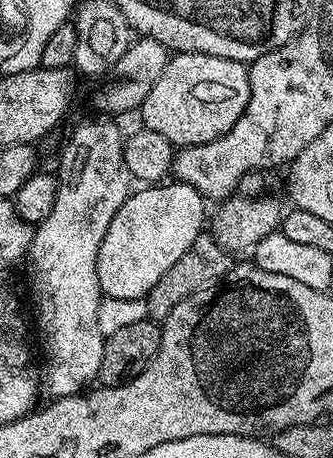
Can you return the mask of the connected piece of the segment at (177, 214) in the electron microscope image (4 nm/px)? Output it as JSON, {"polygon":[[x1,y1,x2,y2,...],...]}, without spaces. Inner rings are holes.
{"polygon":[[173,181,169,185,166,183,159,183,156,185,149,185,146,187,141,187,137,193,132,192,126,199,125,203,118,208,116,215,114,215,113,220,109,223,109,230,105,233,105,239,102,240,102,243,98,249,98,261,97,261,97,271,98,277,100,279,100,290,104,293,104,296,109,299,116,299,119,301,130,301,136,302,146,298,149,290,152,289,153,285,157,283,166,271,173,267,174,263,177,263,178,259,181,259,181,255,185,253,196,240,200,233,202,232,201,225,205,223,205,213,203,217,203,205,205,205,204,198,202,198,193,187,189,187,187,182]]}

